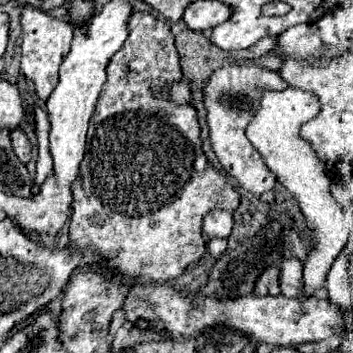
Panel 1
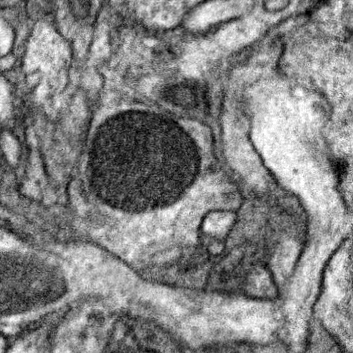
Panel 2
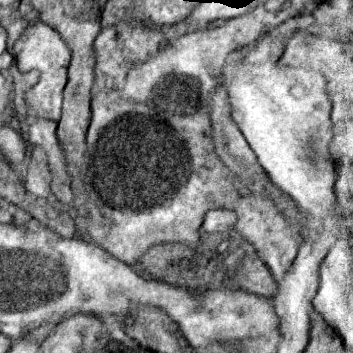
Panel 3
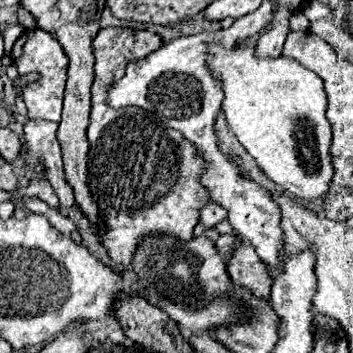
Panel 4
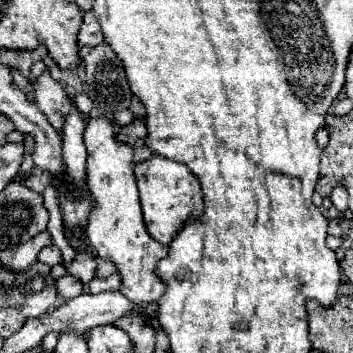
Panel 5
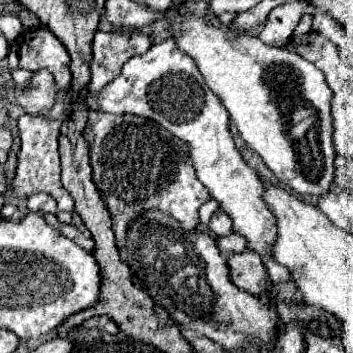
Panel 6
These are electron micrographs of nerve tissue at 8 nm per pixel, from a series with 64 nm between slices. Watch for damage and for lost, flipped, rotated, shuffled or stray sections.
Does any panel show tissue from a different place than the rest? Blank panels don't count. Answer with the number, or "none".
5

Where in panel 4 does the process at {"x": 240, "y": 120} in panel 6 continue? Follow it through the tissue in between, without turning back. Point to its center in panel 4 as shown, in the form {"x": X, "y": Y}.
{"x": 278, "y": 109}

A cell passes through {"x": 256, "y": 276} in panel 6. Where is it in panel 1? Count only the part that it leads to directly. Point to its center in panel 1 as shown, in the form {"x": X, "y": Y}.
{"x": 269, "y": 285}

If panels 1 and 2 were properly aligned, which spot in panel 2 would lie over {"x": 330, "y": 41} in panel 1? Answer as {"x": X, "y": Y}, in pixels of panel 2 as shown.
{"x": 328, "y": 31}

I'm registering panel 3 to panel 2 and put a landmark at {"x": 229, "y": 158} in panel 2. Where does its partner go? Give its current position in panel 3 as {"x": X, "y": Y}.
{"x": 222, "y": 154}

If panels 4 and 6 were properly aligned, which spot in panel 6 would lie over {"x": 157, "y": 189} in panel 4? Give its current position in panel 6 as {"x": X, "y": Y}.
{"x": 162, "y": 186}

